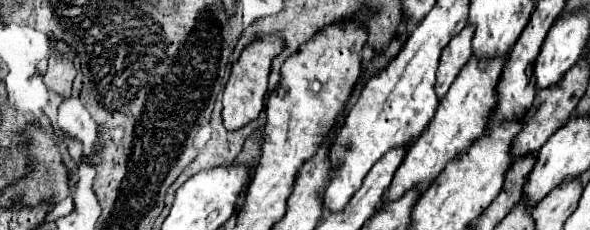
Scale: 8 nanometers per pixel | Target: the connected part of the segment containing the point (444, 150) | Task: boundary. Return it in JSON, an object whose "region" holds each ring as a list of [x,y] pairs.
{"region":[[[475,57],[469,59],[469,63],[461,69],[457,79],[453,81],[445,99],[441,99],[437,113],[433,121],[429,123],[427,131],[409,147],[401,167],[397,169],[397,175],[393,177],[393,183],[389,185],[389,191],[385,191],[385,195],[381,197],[379,207],[391,201],[397,201],[397,197],[409,189],[423,191],[431,187],[433,181],[441,175],[441,171],[445,171],[445,167],[453,159],[459,159],[473,145],[473,141],[477,141],[479,135],[487,131],[485,127],[489,123],[489,111],[493,109],[493,103],[497,101],[497,95],[493,91],[503,71],[503,63],[505,63],[505,57],[491,61],[487,63],[485,69],[481,69]]]}

